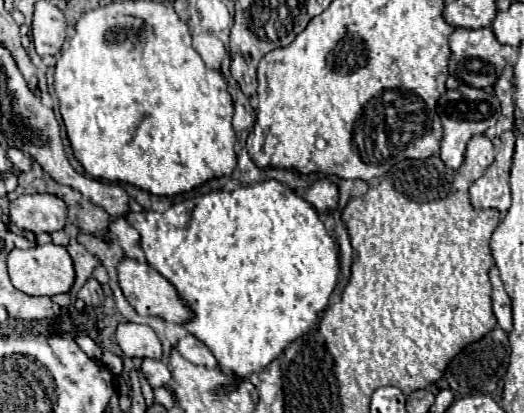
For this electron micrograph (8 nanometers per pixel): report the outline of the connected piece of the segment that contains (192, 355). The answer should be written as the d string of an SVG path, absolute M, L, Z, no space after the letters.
M187 335L185 339L181 339L181 341L177 343L177 351L179 351L185 359L189 359L189 361L193 361L193 363L197 363L197 365L205 365L205 367L209 367L209 369L217 367L215 355L213 355L197 337L193 337L193 335Z

